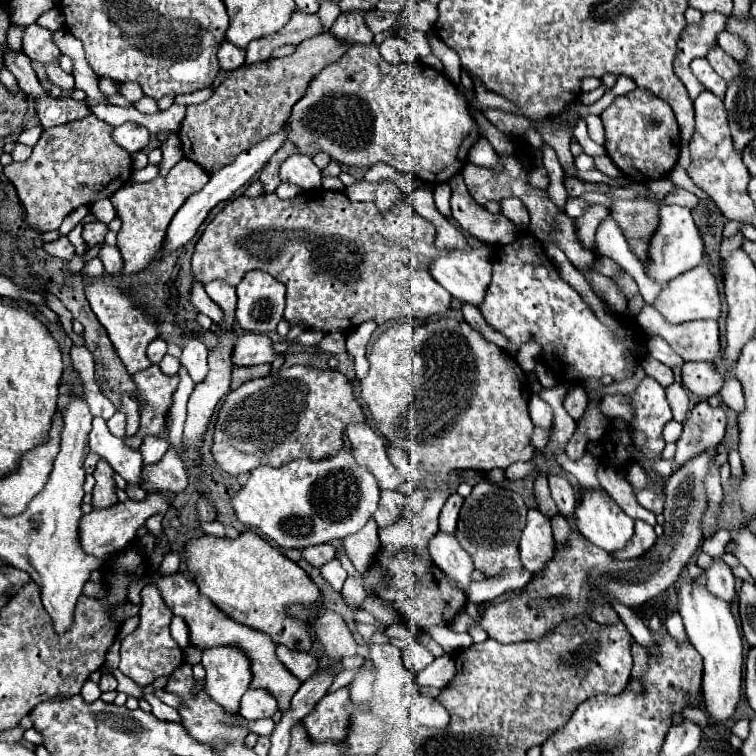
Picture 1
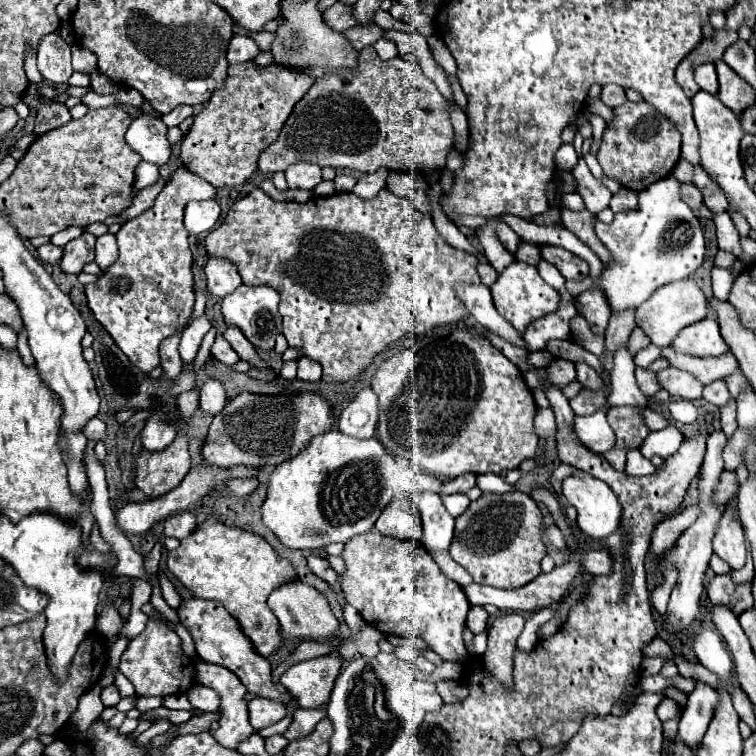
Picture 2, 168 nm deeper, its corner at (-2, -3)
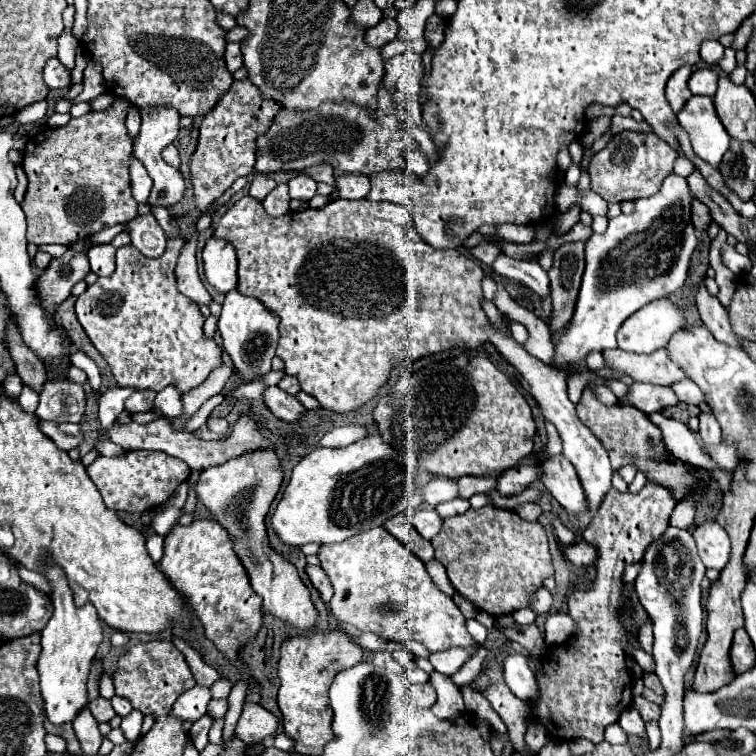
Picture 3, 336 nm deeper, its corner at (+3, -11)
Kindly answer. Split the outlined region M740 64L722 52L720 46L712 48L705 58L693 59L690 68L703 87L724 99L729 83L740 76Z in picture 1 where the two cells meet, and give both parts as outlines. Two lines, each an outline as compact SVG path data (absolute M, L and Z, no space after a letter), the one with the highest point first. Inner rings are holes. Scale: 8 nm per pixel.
M718 45L708 52L706 58L713 67L713 70L715 70L715 73L721 76L721 79L725 80L727 84L732 83L741 74L740 64L730 59L729 55L722 52L721 47Z
M696 58L693 59L690 64L690 68L693 71L694 76L697 77L699 82L703 84L703 87L712 92L718 98L724 99L724 96L727 91L728 84L725 80L721 79L721 76L718 76L713 70L707 58Z

